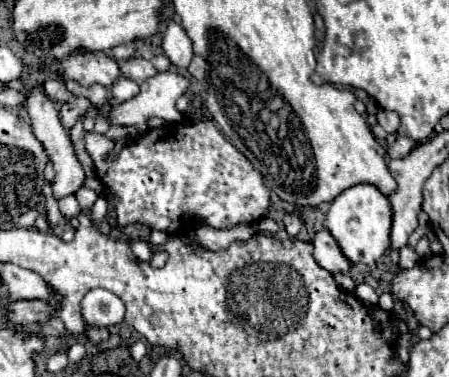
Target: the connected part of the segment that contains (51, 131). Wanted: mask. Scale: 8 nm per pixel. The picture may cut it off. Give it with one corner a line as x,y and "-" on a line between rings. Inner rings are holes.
32,89
28,91
28,97
26,97
26,111
30,115
30,125
32,125
32,131
36,135
36,139
42,143
48,159
52,161
54,165
54,183
52,183
52,193
54,193
54,199
62,199
66,195
76,195
78,189
82,187
86,175
82,171
82,165
80,161
76,159
74,155
74,149
72,149
72,141
70,141
70,135
68,131
64,131
62,123
60,123
60,117
58,117
58,109
54,107
54,103
42,93
42,89

